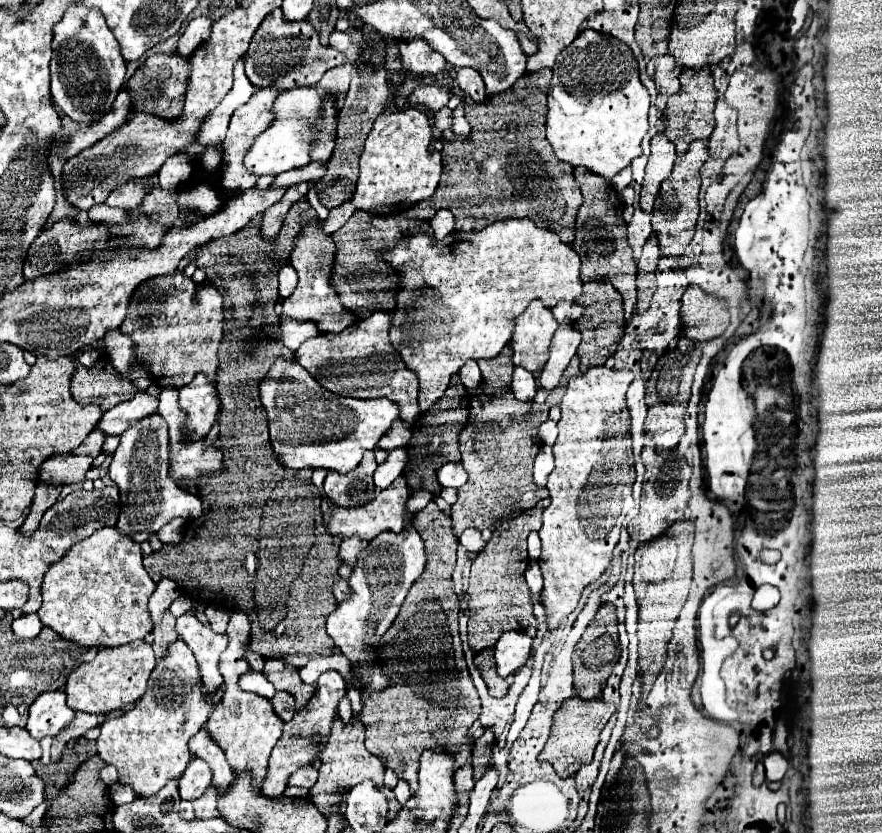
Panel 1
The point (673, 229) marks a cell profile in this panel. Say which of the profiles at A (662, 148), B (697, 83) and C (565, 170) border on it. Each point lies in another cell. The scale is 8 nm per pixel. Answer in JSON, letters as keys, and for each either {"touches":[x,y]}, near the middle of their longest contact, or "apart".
{"A":{"touches":[660,185]},"B":{"touches":[689,146]},"C":"apart"}

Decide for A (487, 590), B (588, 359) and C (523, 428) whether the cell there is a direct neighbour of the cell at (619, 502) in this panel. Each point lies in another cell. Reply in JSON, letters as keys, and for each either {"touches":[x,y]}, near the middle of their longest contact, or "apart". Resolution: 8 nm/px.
{"A":{"touches":[542,513]},"B":{"touches":[590,368]},"C":{"touches":[561,395]}}

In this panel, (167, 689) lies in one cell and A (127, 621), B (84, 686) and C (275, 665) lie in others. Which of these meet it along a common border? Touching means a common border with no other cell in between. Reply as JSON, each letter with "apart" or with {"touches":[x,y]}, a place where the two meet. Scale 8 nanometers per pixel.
{"A":"apart","B":{"touches":[146,684]},"C":"apart"}

